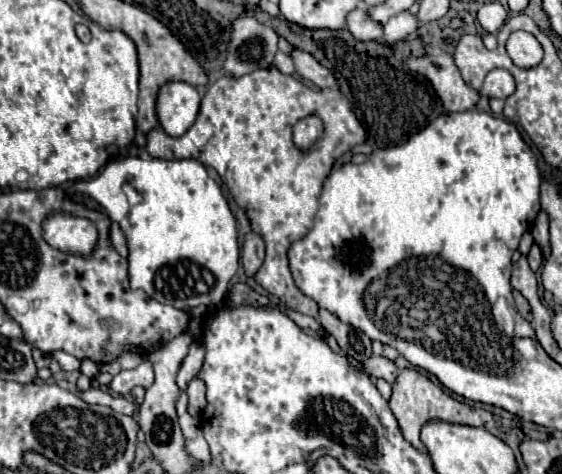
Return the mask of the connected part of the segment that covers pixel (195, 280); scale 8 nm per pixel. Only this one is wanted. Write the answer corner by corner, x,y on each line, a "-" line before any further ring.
116,158
110,161
102,174
128,174
128,184
132,184
140,194
142,202
130,208
126,216
126,240
128,240
128,274
130,286
142,288
148,296
156,298
162,304
170,304
188,312
192,318
204,318
228,292
230,278
238,270
238,230
236,218
230,212
230,206
216,184
208,174
202,162
190,160
160,160
160,158

